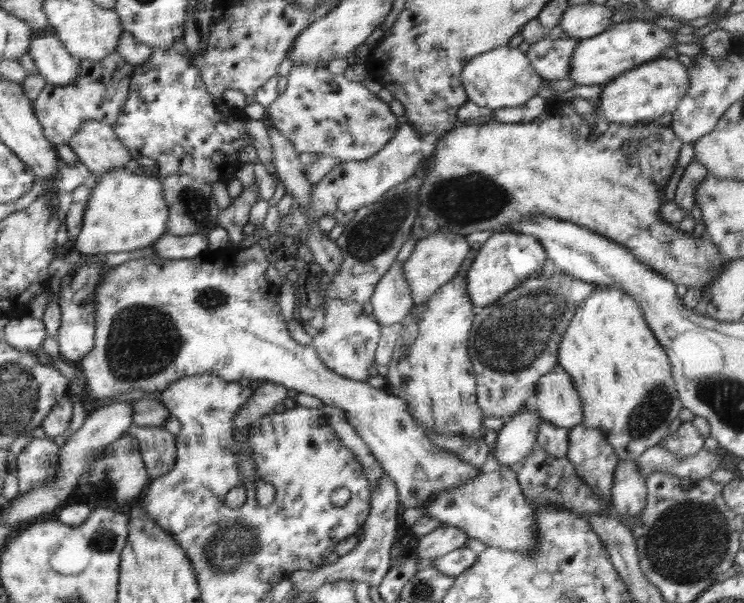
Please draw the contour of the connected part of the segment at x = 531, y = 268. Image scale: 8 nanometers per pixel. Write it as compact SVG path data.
M510 231L492 233L480 247L468 272L463 273L467 279L470 301L476 306L489 306L510 290L516 289L516 286L523 284L528 278L540 276L546 258L544 247L532 235Z

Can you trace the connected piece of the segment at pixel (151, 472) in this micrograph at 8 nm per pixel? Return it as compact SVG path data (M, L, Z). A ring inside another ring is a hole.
M130 425L125 433L138 440L138 448L150 480L166 474L176 462L176 438L164 427Z

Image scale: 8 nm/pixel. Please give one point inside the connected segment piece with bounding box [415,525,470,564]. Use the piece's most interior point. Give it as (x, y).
(443, 539)

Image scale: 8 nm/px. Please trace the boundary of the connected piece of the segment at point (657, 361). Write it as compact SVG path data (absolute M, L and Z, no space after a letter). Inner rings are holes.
M597 285L576 307L572 322L564 331L558 347L558 363L572 377L574 387L582 399L582 424L593 430L603 430L619 460L636 459L648 448L657 446L669 432L672 420L683 409L664 347L648 327L636 301L612 286Z

